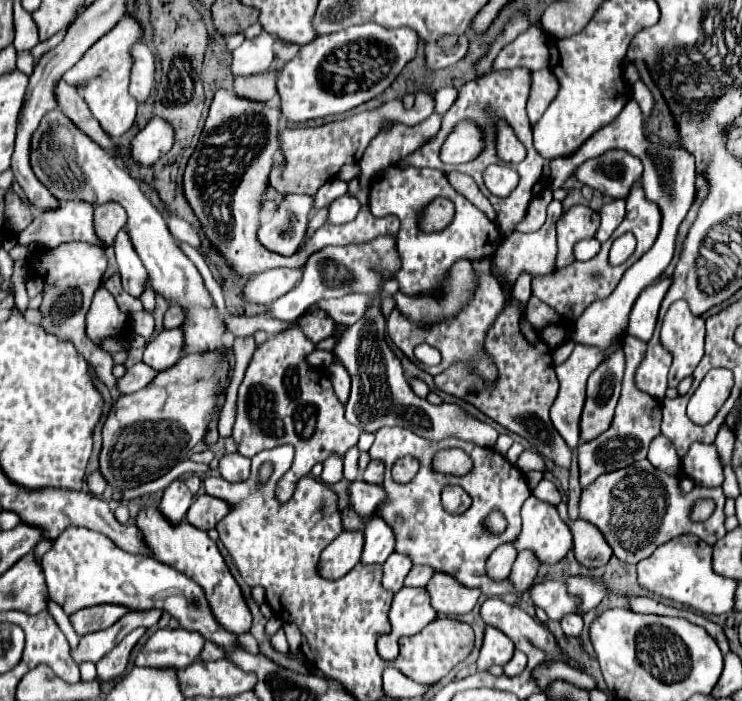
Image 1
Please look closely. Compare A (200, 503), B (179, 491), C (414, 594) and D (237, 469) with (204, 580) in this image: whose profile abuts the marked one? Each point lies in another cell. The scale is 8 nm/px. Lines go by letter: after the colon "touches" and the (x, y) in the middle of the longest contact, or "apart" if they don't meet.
A: touches (195, 527)
B: touches (167, 519)
C: apart
D: apart

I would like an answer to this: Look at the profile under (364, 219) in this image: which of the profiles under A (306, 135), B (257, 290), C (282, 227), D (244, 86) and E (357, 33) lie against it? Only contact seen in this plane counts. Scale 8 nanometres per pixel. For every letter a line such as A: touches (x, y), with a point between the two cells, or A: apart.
A: touches (279, 152)
B: touches (272, 268)
C: touches (275, 251)
D: touches (245, 98)
E: touches (280, 113)

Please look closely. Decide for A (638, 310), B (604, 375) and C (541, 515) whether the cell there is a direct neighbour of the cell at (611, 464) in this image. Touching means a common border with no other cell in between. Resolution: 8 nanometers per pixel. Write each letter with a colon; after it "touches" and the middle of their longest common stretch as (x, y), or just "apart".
A: touches (636, 337)
B: touches (617, 401)
C: apart

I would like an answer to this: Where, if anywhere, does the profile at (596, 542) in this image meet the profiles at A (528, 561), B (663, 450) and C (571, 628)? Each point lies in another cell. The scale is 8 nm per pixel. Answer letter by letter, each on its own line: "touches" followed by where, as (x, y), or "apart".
A: apart
B: apart
C: apart

